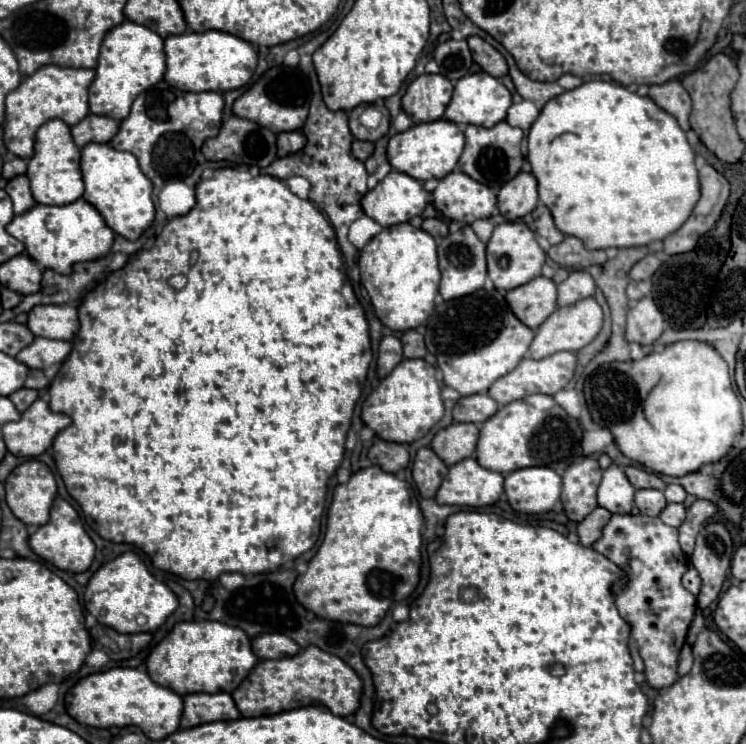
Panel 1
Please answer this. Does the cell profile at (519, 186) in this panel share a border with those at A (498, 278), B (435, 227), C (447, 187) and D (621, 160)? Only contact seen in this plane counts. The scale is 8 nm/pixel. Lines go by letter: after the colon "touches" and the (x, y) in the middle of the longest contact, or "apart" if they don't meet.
A: touches (514, 220)
B: apart
C: touches (496, 202)
D: touches (536, 185)

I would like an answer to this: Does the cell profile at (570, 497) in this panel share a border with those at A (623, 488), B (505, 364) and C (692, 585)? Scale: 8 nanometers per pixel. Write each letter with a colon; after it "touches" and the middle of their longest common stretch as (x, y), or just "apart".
A: touches (597, 488)
B: apart
C: apart

